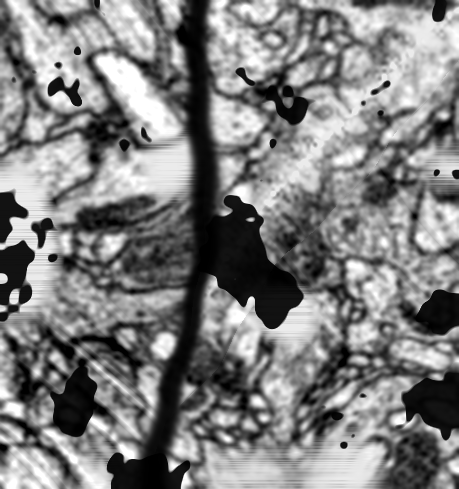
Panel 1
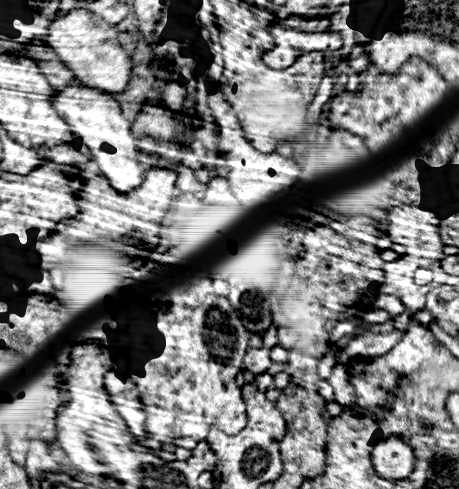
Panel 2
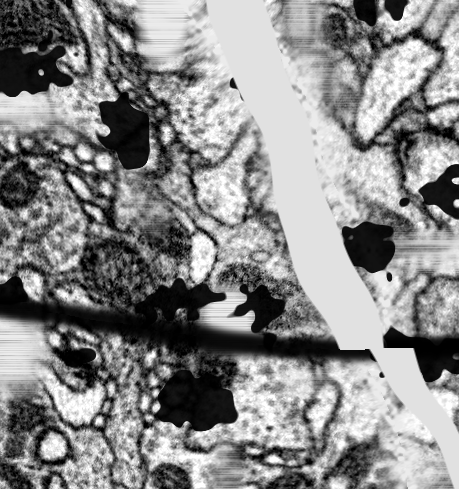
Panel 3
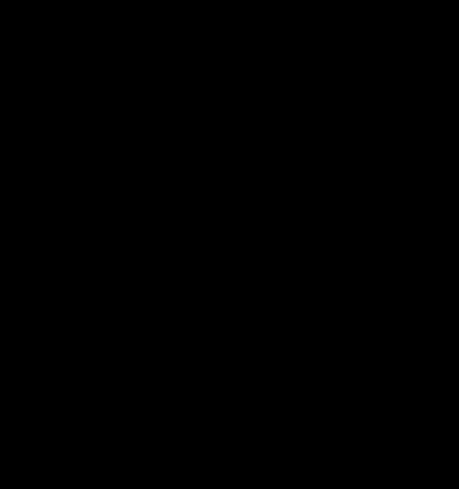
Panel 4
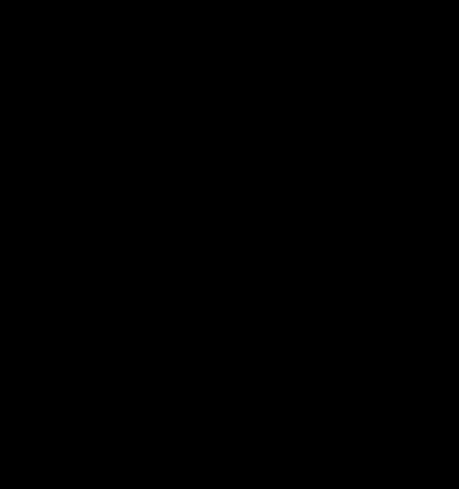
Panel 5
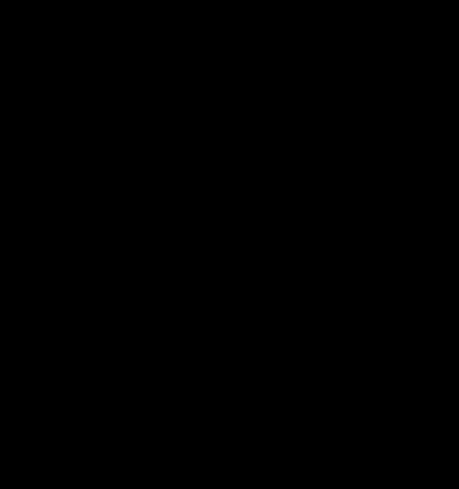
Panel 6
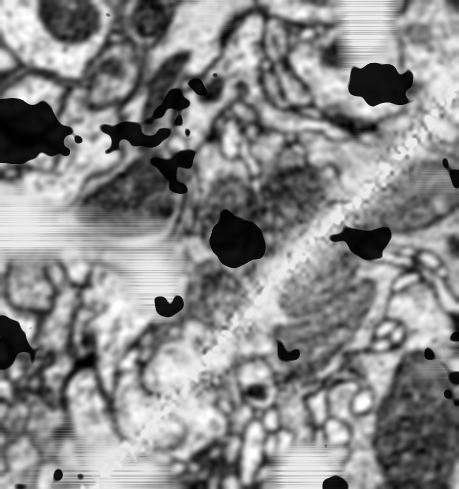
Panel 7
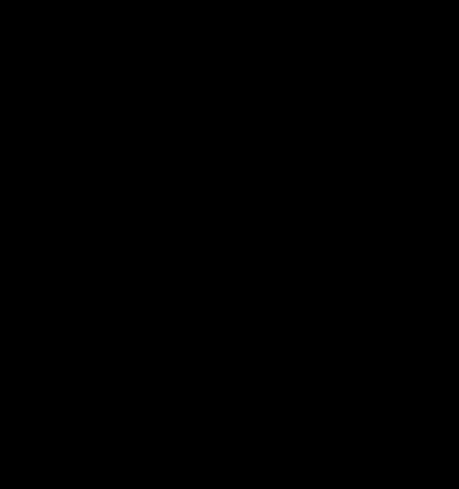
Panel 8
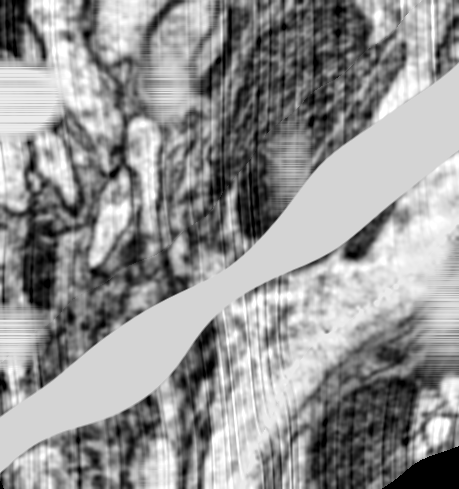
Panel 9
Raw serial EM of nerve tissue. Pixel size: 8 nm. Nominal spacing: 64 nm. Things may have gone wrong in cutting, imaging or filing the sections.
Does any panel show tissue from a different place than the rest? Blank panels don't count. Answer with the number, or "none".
9

